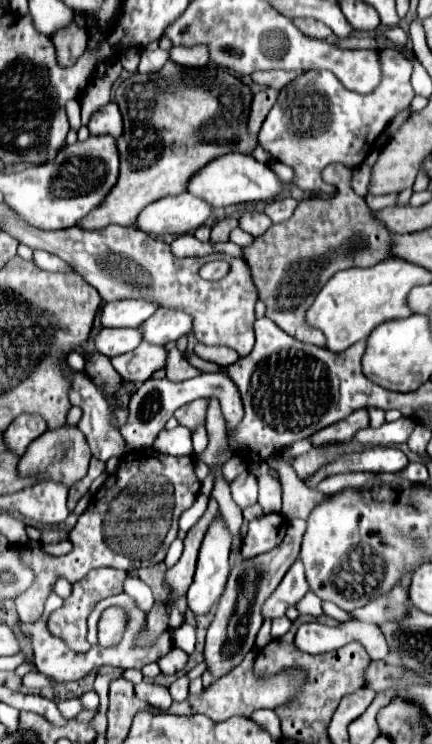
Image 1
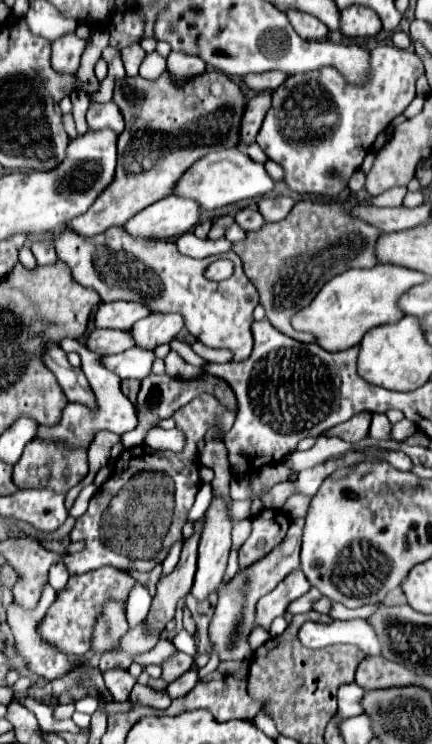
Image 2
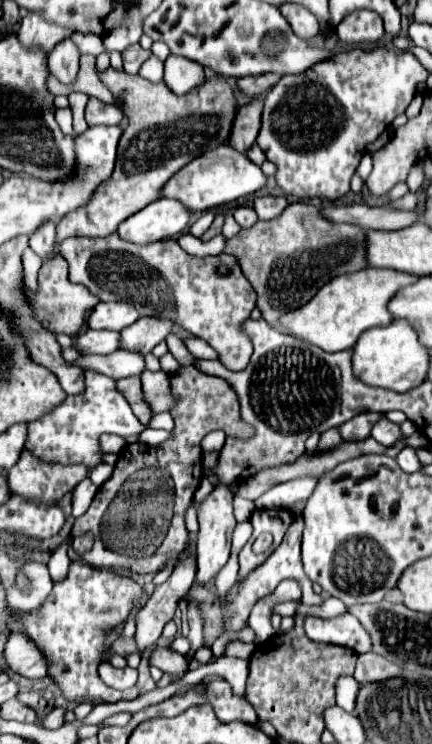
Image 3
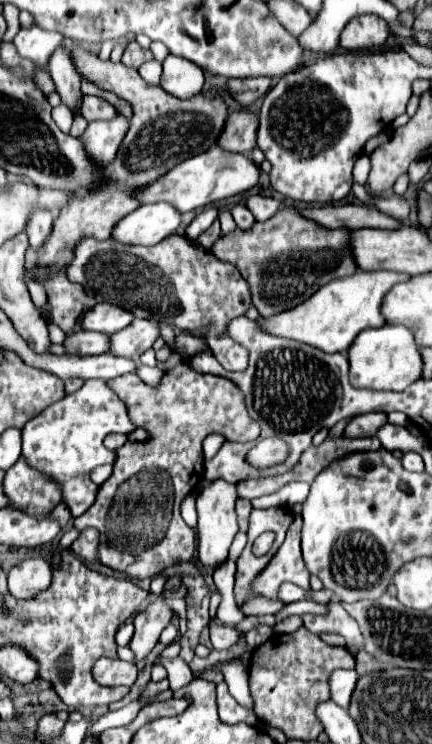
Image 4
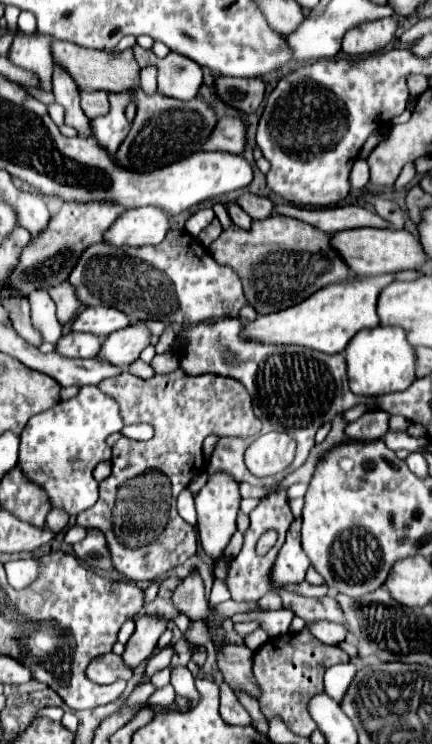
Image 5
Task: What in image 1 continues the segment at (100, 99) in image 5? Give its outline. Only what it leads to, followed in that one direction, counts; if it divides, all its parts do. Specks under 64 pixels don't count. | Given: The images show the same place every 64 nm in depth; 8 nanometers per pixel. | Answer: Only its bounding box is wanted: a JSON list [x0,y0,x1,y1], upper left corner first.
[88,102,122,138]

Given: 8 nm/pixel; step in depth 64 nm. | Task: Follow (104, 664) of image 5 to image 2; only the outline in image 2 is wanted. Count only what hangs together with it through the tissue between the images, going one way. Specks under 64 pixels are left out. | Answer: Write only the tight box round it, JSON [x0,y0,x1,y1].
[104,670,134,702]

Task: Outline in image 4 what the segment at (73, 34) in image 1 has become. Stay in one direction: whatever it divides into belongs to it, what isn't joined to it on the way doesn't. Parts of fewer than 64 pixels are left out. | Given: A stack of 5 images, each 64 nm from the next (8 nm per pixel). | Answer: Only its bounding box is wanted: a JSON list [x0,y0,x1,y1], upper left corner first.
[46,48,82,110]

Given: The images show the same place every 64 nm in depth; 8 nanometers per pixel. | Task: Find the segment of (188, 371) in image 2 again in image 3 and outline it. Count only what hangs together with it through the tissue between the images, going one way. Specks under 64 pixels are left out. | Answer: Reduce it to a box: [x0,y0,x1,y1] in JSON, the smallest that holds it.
[160,352,182,374]

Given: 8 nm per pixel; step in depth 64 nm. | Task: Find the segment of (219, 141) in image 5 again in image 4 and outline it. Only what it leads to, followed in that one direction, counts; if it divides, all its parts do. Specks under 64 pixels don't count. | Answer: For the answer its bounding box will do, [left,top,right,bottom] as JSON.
[220,110,258,154]

